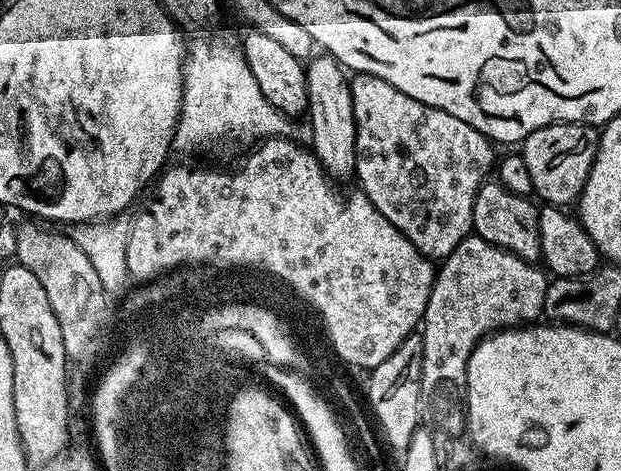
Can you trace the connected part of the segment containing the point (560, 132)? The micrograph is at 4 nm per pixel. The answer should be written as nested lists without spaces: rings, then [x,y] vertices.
[[[550,123],[548,127],[529,133],[529,137],[523,140],[521,154],[525,165],[529,165],[529,177],[533,177],[533,192],[544,199],[544,204],[566,208],[567,203],[574,204],[578,200],[597,157],[599,133],[600,128],[589,123]]]

